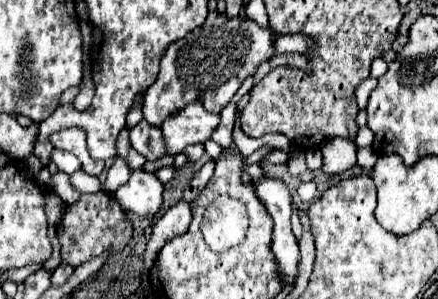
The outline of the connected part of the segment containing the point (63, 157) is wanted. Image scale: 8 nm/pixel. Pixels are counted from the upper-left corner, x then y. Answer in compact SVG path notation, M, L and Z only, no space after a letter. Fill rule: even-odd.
M53 150L51 152L51 158L49 158L51 162L55 162L57 164L57 168L59 170L63 170L65 174L73 174L75 170L79 170L81 168L81 164L79 164L79 160L71 154L71 152L63 152L63 150Z

